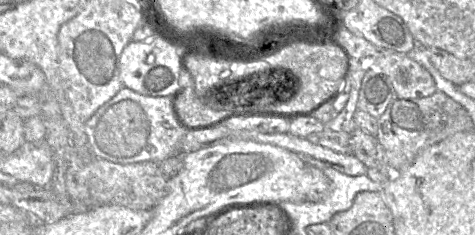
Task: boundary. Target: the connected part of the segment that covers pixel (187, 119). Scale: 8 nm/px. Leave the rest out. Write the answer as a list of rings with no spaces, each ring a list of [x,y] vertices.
[[[191,78],[191,85],[181,89],[174,98],[174,110],[179,121],[188,129],[203,128],[220,123],[227,115],[232,113],[223,113],[207,106],[199,96],[197,96]]]

